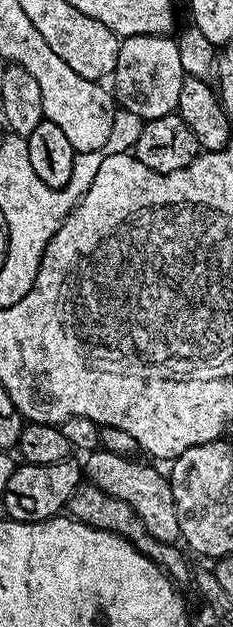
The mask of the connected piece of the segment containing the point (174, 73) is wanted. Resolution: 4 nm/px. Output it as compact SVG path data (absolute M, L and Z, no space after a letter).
M169 35L128 36L119 43L112 92L125 111L136 114L143 122L164 118L177 109L183 79L177 39Z

